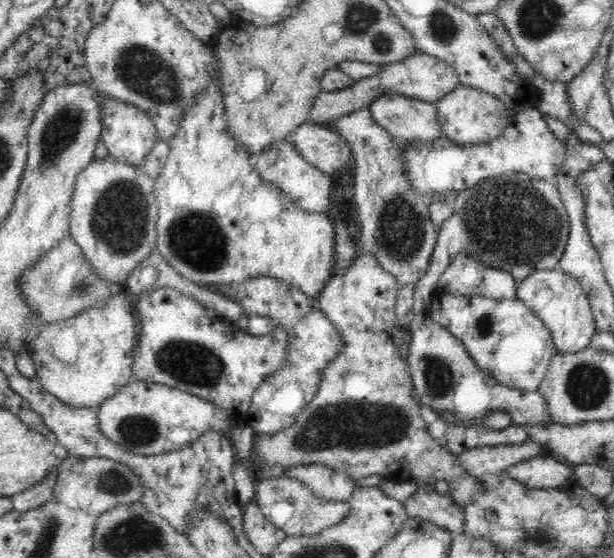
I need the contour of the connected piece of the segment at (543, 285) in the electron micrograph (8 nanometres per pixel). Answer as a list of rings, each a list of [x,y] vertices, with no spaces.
[[[560,266],[553,269],[542,269],[525,277],[517,284],[515,298],[525,303],[525,306],[545,323],[561,354],[579,352],[589,347],[592,336],[598,332],[594,314],[581,283],[563,273]]]

